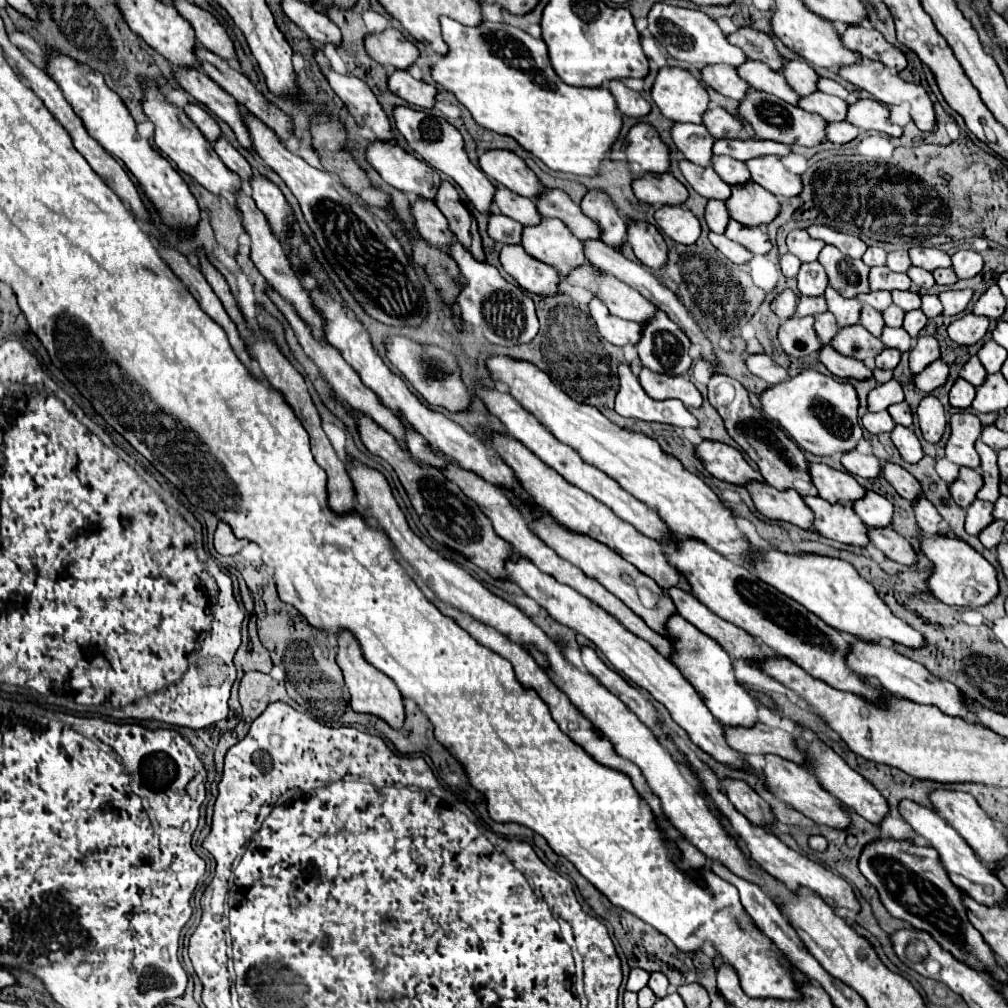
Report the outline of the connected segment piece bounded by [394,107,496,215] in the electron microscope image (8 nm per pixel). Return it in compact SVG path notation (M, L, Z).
M396 107L394 109L394 119L396 119L396 127L398 131L404 135L404 139L408 141L408 145L434 169L446 173L448 177L452 177L462 191L466 193L466 197L470 199L470 203L484 215L492 213L492 203L494 203L494 191L496 187L492 187L490 179L468 159L466 151L464 151L464 141L460 131L450 125L446 119L442 117L434 117L426 111L416 111L412 107Z

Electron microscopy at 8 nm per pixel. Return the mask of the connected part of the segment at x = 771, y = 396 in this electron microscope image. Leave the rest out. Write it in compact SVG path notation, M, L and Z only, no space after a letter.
M804 371L780 385L766 389L760 395L764 413L788 429L790 437L814 455L834 455L854 451L862 439L862 427L858 423L858 395L856 389L844 381L822 375L818 371Z

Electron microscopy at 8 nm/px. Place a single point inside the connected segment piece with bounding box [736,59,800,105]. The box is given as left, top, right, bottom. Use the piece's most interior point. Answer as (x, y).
(761, 77)

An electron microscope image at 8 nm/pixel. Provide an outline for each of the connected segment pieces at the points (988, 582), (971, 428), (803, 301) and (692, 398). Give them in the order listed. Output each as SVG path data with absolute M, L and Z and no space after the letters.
M940 535L940 537L922 537L922 551L934 563L932 577L928 579L928 587L934 597L938 597L946 605L958 607L982 607L988 605L998 595L998 579L996 569L966 541Z
M956 413L950 419L952 435L946 445L946 459L958 467L980 467L980 457L974 449L976 439L982 433L982 423L972 413Z
M800 297L800 299L798 299L798 309L796 309L796 315L798 315L798 317L820 315L820 313L824 313L824 311L828 311L824 297Z
M650 369L640 371L640 385L652 399L678 399L686 407L700 407L702 405L702 395L700 391L686 379L686 377L670 377L670 375L660 375Z

